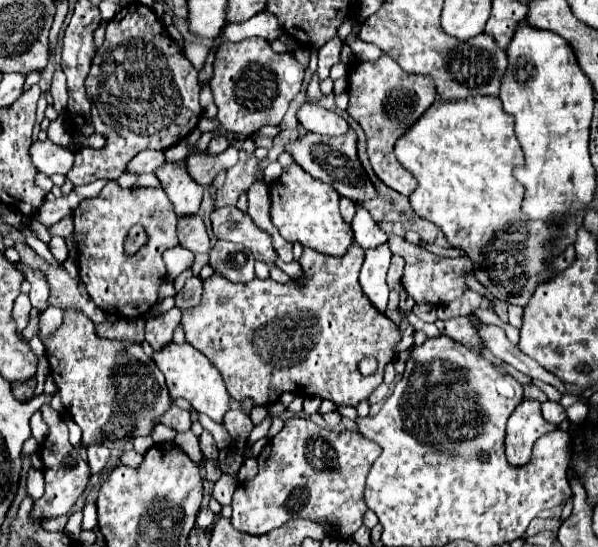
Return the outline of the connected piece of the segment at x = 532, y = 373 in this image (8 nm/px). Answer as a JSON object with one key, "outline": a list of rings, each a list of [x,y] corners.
{"outline":[[[483,325],[481,327],[481,339],[485,341],[485,347],[499,359],[507,361],[509,365],[513,365],[517,371],[529,375],[531,379],[543,379],[549,385],[553,385],[557,391],[565,393],[563,389],[563,381],[557,379],[555,375],[551,375],[549,371],[545,371],[539,363],[535,363],[533,359],[529,359],[527,355],[523,355],[517,347],[513,347],[509,343],[509,339],[505,337],[505,331],[497,325]]]}

